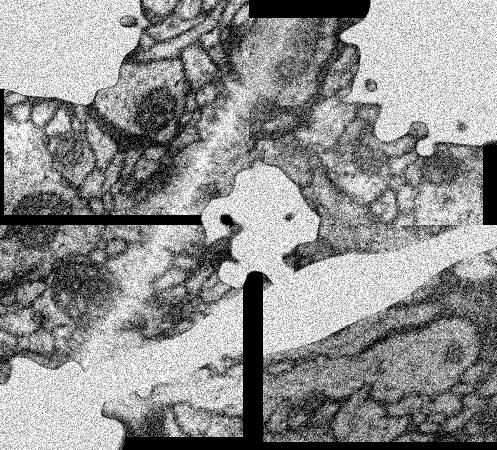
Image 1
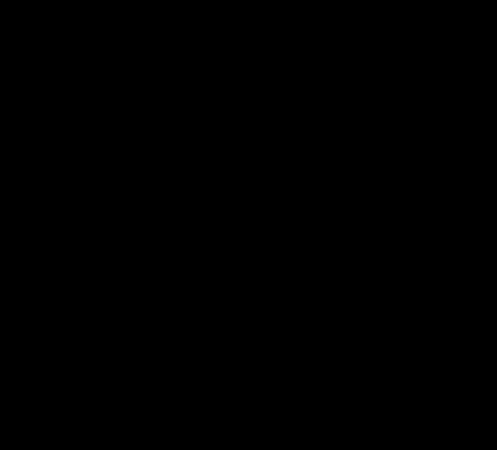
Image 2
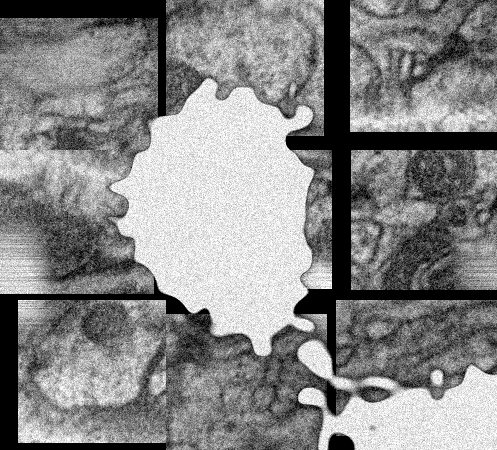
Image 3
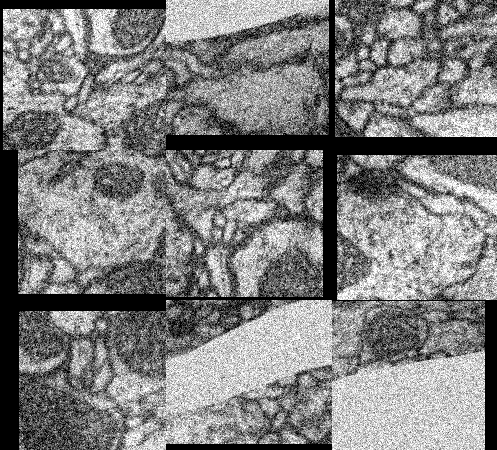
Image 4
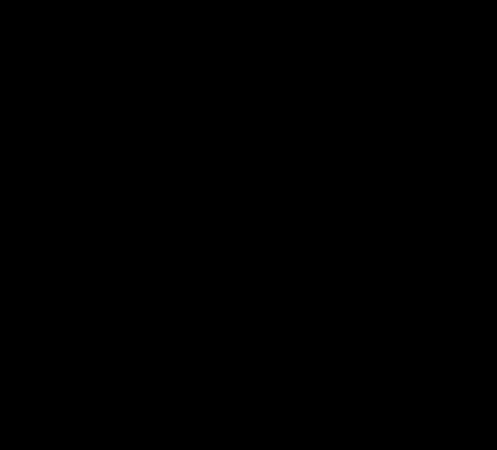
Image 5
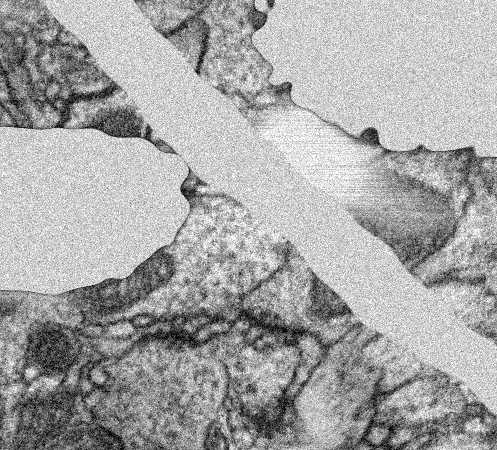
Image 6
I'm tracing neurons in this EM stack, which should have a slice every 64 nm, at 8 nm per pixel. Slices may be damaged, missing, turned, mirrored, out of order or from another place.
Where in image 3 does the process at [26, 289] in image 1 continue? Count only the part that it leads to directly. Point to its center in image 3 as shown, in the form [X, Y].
[390, 195]

